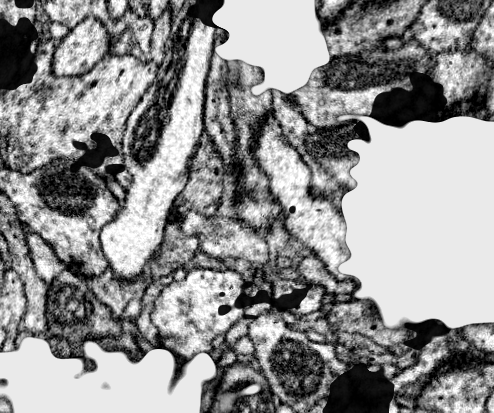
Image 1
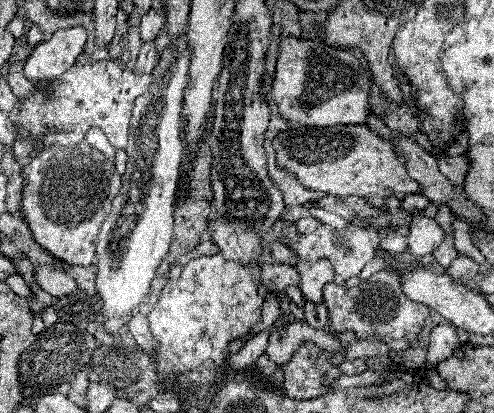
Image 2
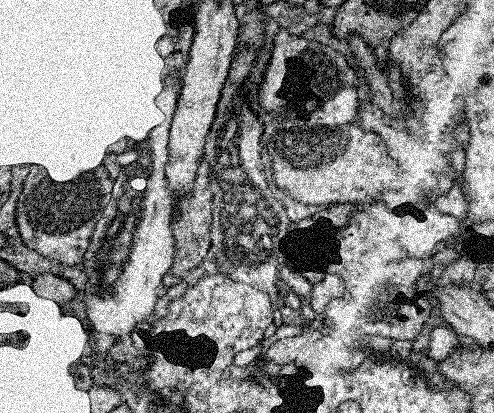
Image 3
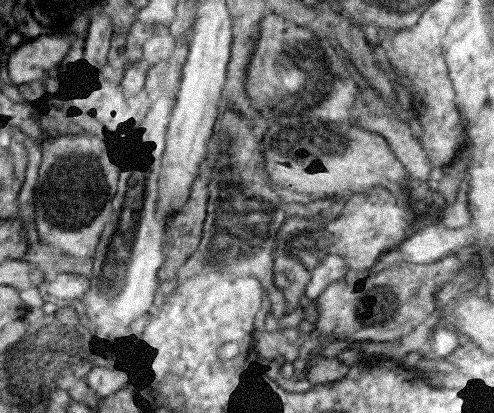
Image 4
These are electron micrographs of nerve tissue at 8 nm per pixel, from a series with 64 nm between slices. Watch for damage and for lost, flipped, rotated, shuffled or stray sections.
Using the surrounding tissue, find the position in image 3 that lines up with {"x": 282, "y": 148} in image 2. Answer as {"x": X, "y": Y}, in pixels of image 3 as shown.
{"x": 283, "y": 154}

